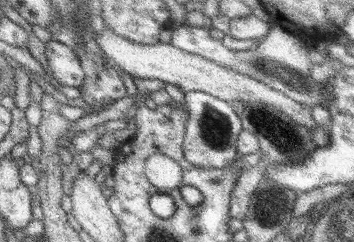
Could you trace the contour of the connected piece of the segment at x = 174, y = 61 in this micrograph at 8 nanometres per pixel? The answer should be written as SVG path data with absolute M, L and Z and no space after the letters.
M102 30L98 34L94 34L94 41L100 46L104 57L109 60L111 65L119 67L126 72L131 78L139 78L142 80L159 80L165 85L169 84L177 88L181 93L188 91L203 92L209 94L224 102L241 105L247 103L263 103L275 107L279 112L289 116L295 124L305 127L310 131L316 127L316 124L310 116L310 108L285 98L285 96L271 90L265 84L259 84L257 80L251 80L239 72L231 72L227 68L221 68L213 62L204 60L203 58L183 52L169 43L161 43L157 41L155 44L139 44L129 42L121 36L117 36L111 30Z

